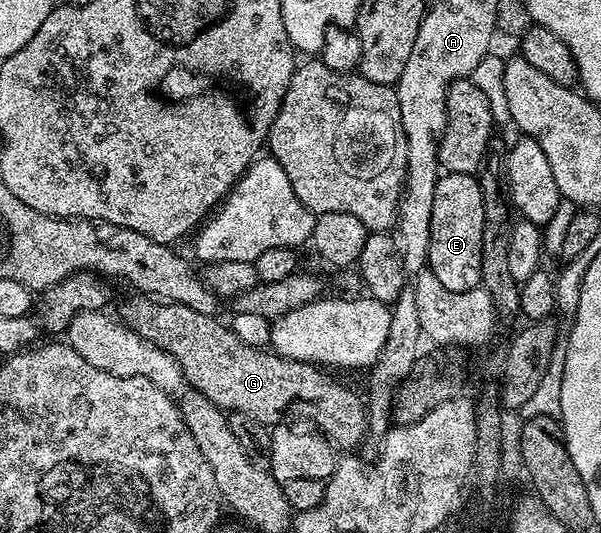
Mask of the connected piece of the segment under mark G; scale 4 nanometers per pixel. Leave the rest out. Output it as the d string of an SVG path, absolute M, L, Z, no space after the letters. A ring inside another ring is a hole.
M135 294L132 297L132 300L127 300L123 304L123 313L121 313L123 323L133 329L141 338L153 342L161 350L169 353L181 366L184 381L194 391L209 398L209 402L213 402L224 412L249 414L249 418L271 426L279 420L278 416L286 408L299 404L300 414L315 420L314 427L336 449L355 450L351 448L357 447L362 442L363 435L365 437L368 435L369 425L364 397L358 396L357 393L338 384L337 381L330 380L327 377L330 375L322 367L290 360L279 356L274 350L249 346L245 342L241 342L241 338L237 338L234 330L224 321L222 324L215 316L206 316L197 310L189 310L189 306L164 302L142 294Z

